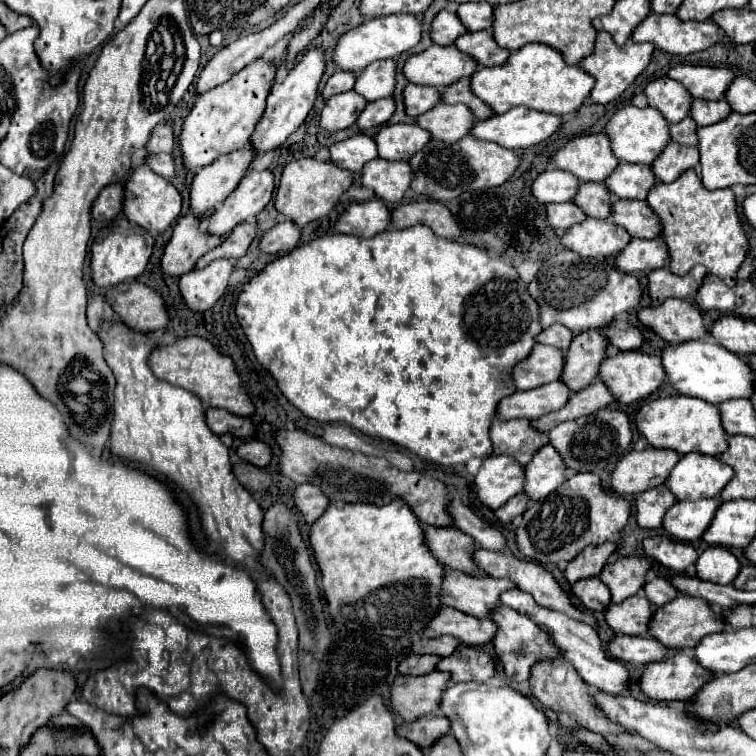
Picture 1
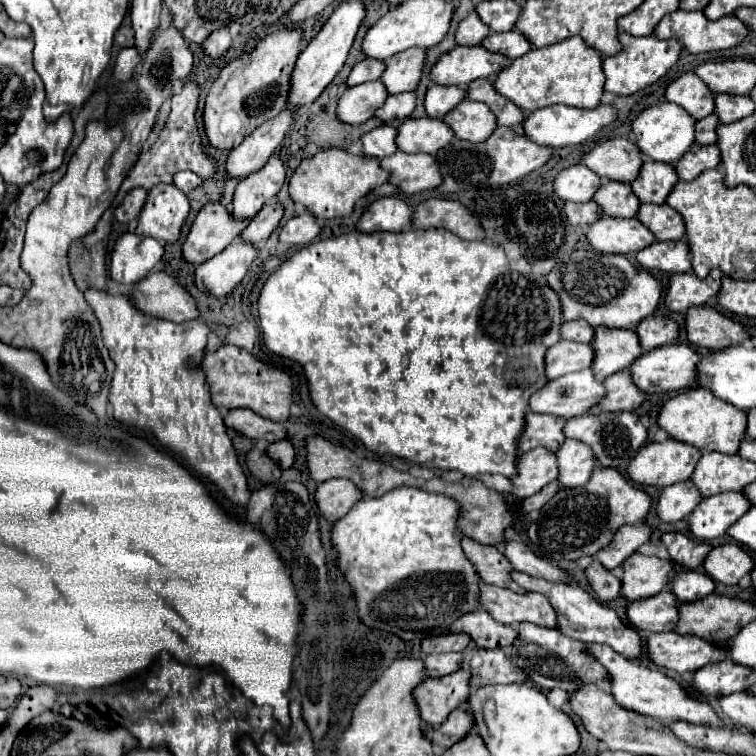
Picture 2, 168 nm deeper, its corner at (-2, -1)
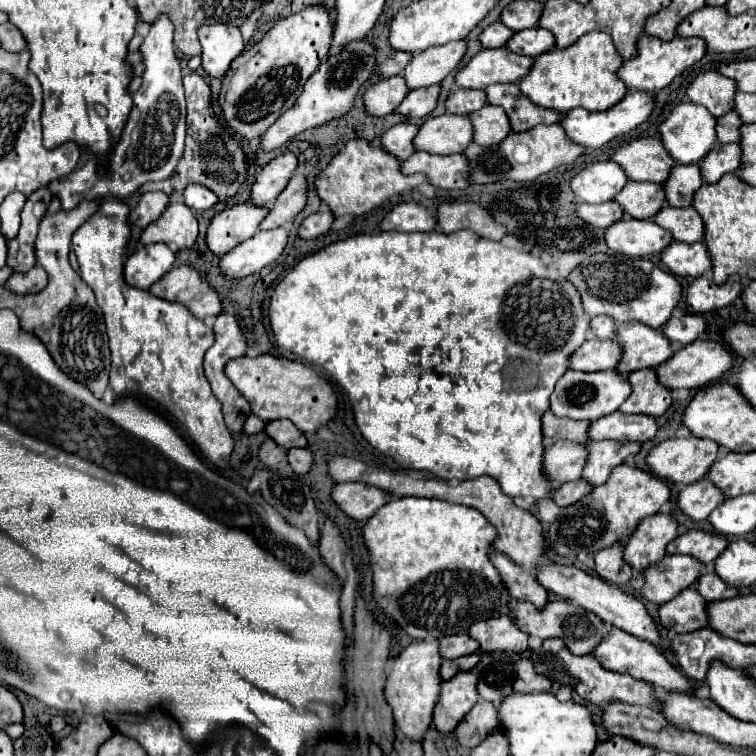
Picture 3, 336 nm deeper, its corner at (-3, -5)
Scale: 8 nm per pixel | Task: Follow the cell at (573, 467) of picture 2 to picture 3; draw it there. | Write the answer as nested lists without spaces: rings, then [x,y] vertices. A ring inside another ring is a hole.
[[[590,441],[590,459],[582,479],[590,479],[594,485],[608,481],[614,467],[622,465],[628,455],[636,455],[642,443],[620,443],[620,441]]]

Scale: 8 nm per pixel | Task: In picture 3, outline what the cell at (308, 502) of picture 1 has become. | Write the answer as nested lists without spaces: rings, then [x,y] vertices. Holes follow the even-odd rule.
[[[338,483],[332,489],[332,499],[356,521],[368,521],[384,503],[390,501],[390,497],[388,491],[366,483]]]

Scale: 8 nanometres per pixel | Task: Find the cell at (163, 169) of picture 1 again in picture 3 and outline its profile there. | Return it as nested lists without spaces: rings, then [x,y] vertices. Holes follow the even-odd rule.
[[[190,185],[184,191],[184,201],[192,211],[206,211],[218,203],[218,197],[206,191],[206,187],[202,185]]]

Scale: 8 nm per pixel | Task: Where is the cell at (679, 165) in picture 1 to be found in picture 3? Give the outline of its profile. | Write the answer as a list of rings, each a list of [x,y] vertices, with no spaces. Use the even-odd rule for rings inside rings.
[[[718,143],[710,151],[710,155],[706,155],[706,159],[700,163],[702,177],[706,179],[706,183],[716,183],[722,175],[736,171],[740,167],[740,159],[742,159],[740,143],[726,145]]]

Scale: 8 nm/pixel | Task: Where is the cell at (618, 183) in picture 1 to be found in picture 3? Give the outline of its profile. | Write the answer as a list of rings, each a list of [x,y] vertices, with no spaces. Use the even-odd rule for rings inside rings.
[[[676,165],[670,173],[666,189],[666,203],[672,207],[690,207],[694,193],[704,185],[698,165]]]

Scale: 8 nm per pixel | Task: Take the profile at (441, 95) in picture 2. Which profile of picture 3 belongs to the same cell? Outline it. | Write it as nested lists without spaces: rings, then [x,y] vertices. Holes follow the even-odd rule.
[[[454,89],[446,101],[448,113],[470,115],[472,111],[482,109],[488,103],[486,93],[482,89]]]

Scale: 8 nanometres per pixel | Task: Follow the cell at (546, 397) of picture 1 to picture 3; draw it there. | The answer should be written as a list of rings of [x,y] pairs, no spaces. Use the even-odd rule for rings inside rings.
[[[568,369],[568,373],[556,383],[556,389],[550,399],[550,409],[556,415],[568,415],[572,419],[600,419],[608,413],[618,411],[618,407],[630,397],[632,387],[626,375],[622,375],[616,369],[596,371],[596,373],[584,373]]]

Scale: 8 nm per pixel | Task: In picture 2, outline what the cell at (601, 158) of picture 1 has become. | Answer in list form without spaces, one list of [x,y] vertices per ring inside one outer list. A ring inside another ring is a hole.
[[[615,137],[595,145],[581,157],[581,163],[595,171],[601,179],[631,183],[637,177],[643,159],[635,143]]]

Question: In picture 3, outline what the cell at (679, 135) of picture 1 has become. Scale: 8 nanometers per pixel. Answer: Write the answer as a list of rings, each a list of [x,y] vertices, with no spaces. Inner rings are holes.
[[[730,111],[718,119],[718,141],[720,143],[738,143],[740,141],[742,119],[736,111]]]

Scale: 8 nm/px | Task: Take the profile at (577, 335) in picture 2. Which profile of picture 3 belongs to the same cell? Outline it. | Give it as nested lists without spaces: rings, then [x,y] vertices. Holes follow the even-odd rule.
[[[606,315],[592,317],[592,321],[590,321],[590,333],[594,333],[598,339],[614,339],[616,323],[614,323],[614,319],[610,319]]]

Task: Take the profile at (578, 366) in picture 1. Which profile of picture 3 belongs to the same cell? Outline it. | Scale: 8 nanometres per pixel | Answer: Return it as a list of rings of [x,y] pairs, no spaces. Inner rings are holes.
[[[640,321],[618,323],[616,341],[622,347],[622,363],[616,369],[624,375],[646,367],[656,369],[674,355],[674,345],[664,333],[642,325]]]

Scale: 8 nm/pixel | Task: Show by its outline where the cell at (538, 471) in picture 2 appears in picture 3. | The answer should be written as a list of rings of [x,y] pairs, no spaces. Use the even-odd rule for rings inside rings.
[[[568,439],[556,441],[544,453],[544,471],[556,483],[576,481],[582,477],[586,457],[588,457],[588,441],[574,443]]]

